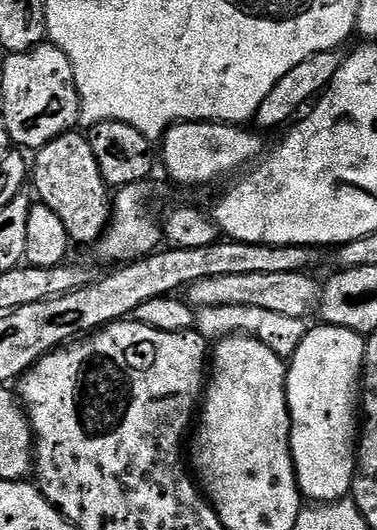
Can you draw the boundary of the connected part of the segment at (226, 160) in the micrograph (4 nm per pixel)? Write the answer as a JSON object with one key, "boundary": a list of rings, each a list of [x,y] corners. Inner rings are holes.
{"boundary":[[[178,122],[165,133],[165,166],[181,186],[205,186],[224,174],[233,174],[249,162],[253,154],[253,134],[249,128],[223,122]]]}

